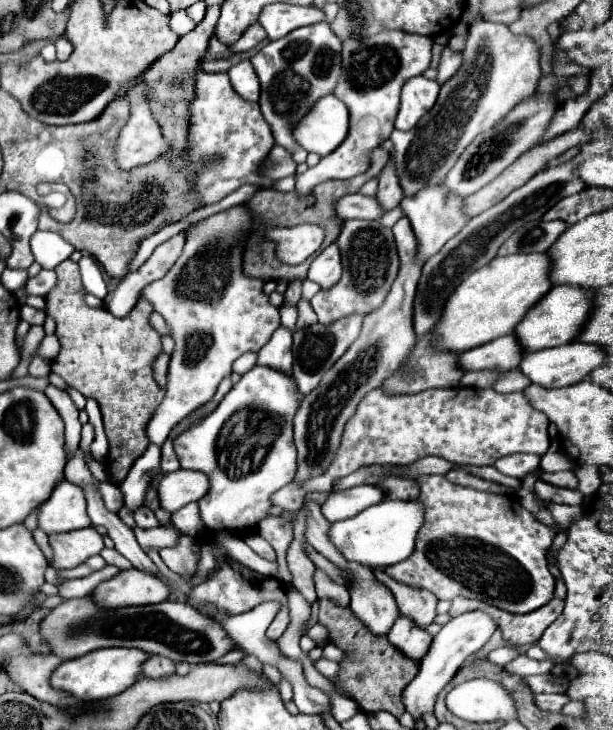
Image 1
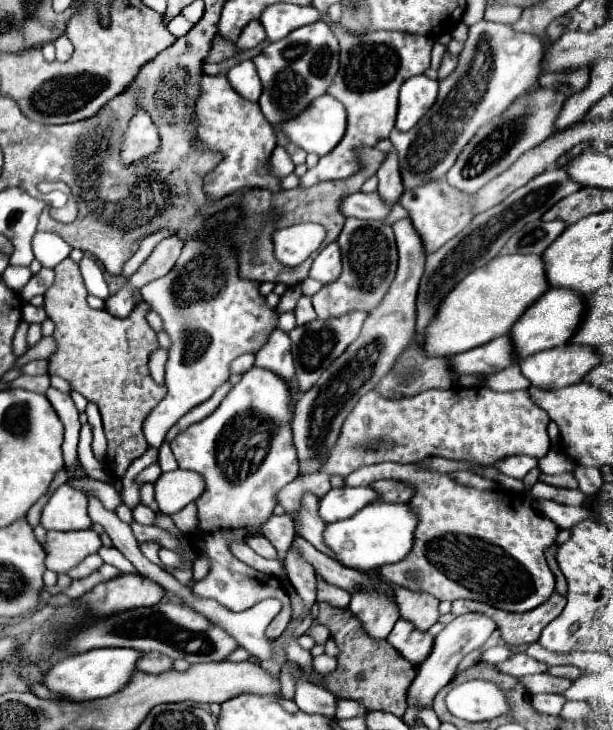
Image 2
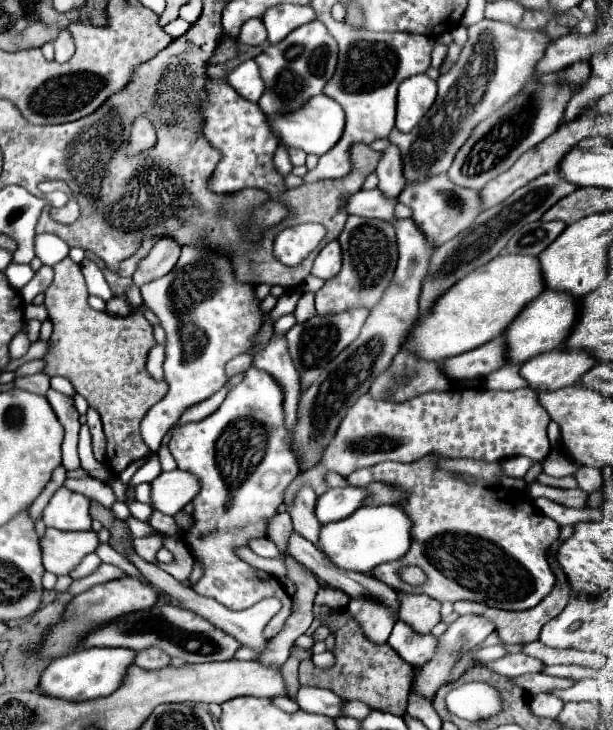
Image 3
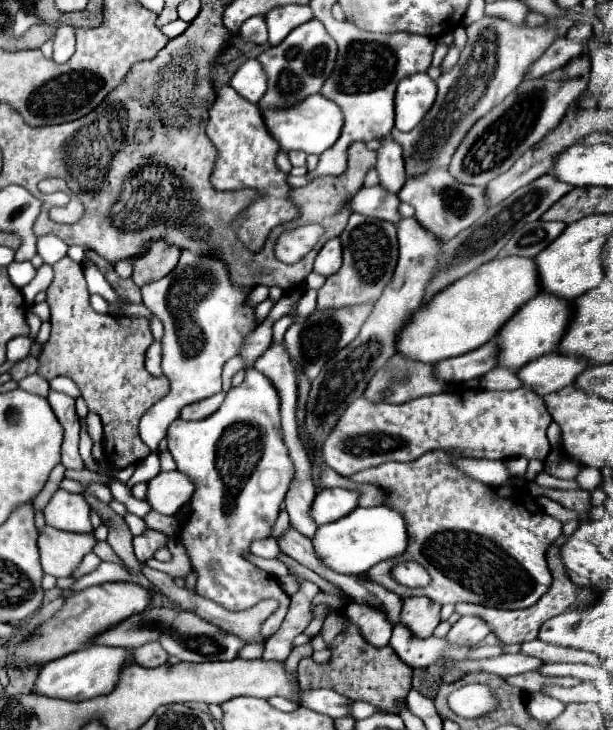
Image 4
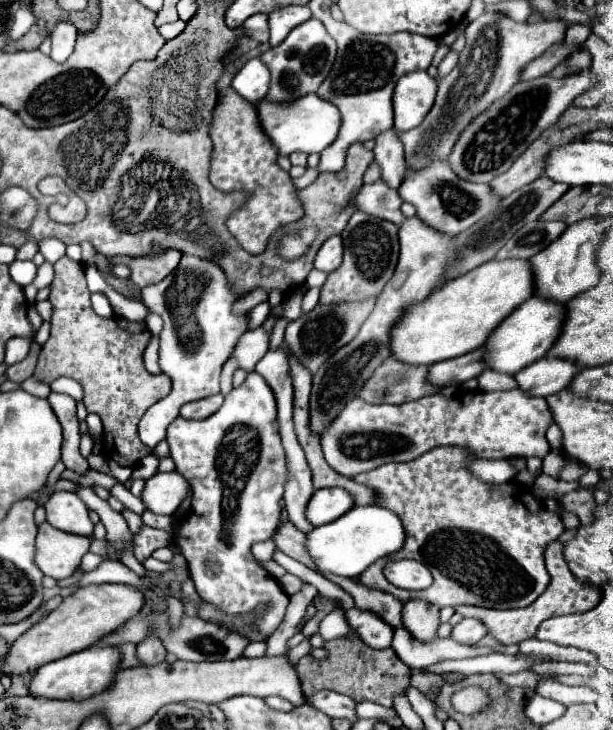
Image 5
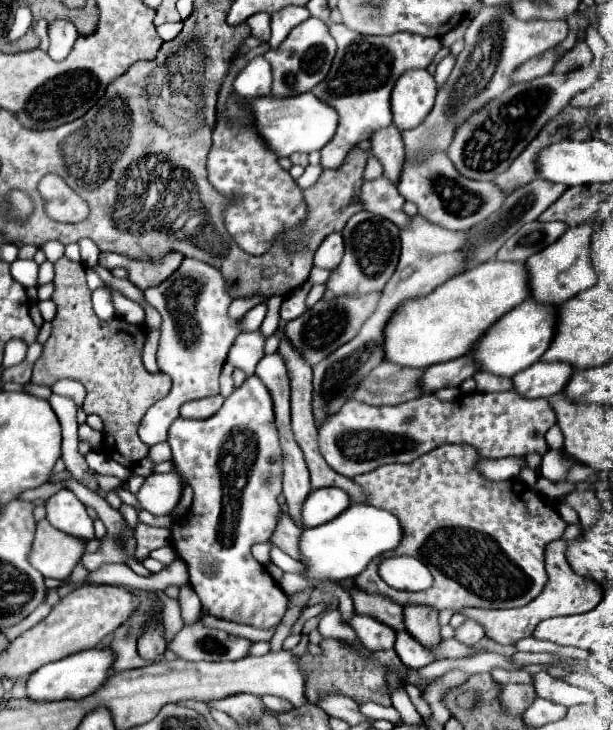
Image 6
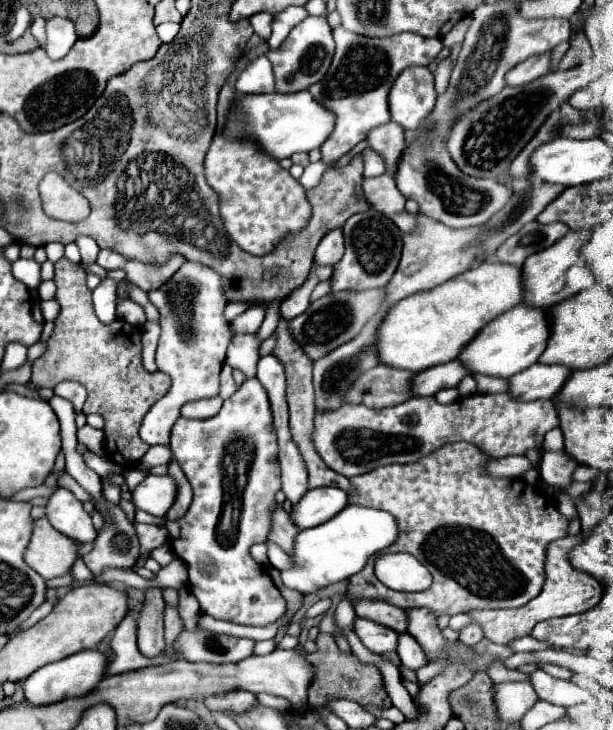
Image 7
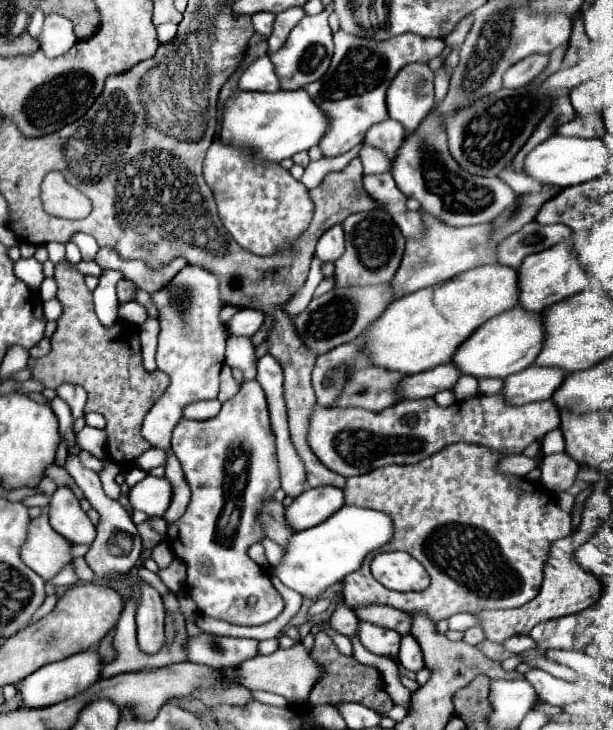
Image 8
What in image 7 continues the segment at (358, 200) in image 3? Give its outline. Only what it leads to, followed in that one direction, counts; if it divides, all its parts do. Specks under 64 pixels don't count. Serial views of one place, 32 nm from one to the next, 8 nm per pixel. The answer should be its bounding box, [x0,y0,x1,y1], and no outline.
[362,174,416,232]

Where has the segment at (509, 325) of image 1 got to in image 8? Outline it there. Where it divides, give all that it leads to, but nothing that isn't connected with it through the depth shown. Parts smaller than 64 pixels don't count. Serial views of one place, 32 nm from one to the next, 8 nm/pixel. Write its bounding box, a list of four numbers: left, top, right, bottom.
[366,264,518,374]

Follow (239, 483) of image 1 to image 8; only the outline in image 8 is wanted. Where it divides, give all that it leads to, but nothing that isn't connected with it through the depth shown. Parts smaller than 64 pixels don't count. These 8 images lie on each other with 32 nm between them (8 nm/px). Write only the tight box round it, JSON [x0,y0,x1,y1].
[168,380,284,626]

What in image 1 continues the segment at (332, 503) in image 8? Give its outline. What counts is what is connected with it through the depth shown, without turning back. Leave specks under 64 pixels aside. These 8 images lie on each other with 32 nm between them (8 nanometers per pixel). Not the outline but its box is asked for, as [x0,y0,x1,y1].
[322,486,386,522]

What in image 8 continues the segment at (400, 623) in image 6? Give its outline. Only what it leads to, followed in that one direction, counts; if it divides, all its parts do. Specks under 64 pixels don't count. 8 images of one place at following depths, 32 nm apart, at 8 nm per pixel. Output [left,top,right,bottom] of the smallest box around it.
[356,604,410,634]

